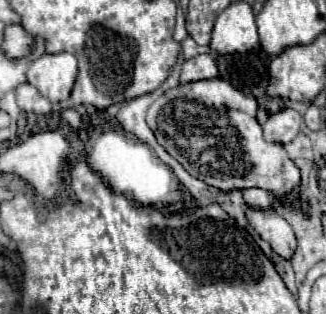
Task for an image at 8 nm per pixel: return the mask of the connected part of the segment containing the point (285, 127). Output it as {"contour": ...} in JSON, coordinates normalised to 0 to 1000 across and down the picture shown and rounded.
{"contour":[[[874,344],[819,376],[807,401],[807,427],[813,427],[813,446],[874,465],[917,427],[917,408],[923,408],[923,363]]]}

